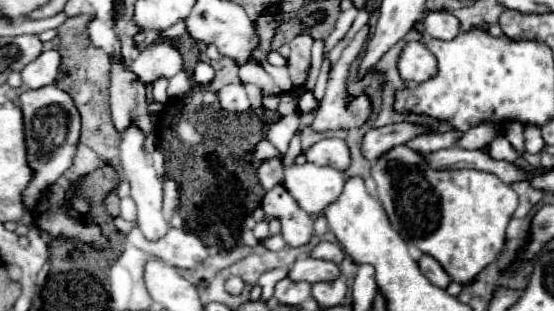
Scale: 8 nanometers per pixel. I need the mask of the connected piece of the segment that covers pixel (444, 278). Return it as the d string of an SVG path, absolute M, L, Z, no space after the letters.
M422 256L422 258L418 260L418 268L422 270L422 274L424 274L432 284L436 284L436 286L440 286L440 288L446 288L446 286L450 284L450 276L442 270L442 266L440 266L434 258Z

